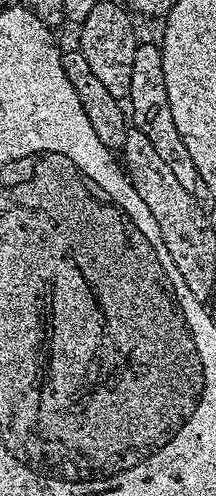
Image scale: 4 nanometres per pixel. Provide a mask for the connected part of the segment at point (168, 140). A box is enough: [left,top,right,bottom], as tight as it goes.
[127,43,199,193]

